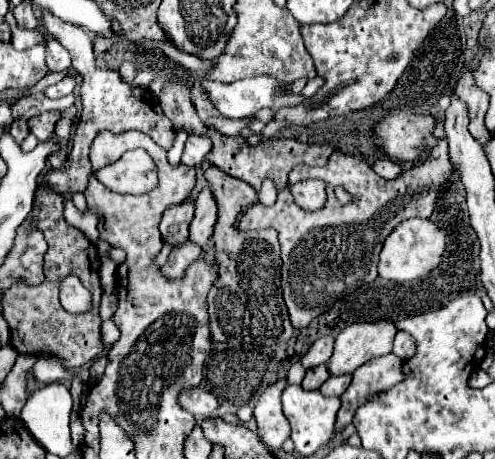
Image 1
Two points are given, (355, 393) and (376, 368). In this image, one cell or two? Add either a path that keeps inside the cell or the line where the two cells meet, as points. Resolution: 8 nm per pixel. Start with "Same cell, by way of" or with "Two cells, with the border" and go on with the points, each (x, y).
Same cell, by way of (352, 391)

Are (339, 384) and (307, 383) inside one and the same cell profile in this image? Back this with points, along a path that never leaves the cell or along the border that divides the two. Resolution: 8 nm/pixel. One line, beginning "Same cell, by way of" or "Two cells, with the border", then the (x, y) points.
Two cells, with the border (319, 390), (320, 386), (322, 386), (322, 384), (324, 384), (324, 382), (326, 382), (326, 380), (328, 380), (328, 378), (330, 378), (331, 375)

